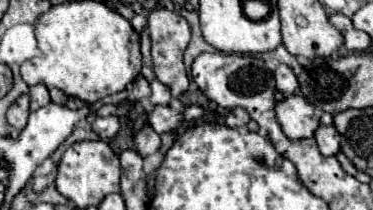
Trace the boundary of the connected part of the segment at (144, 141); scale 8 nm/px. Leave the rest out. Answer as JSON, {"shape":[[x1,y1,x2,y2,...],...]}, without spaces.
{"shape":[[147,125,143,129,139,129,139,131,133,133,133,143,135,143,135,151,141,157,147,157,147,155,159,151,159,147,161,147,159,135,151,127,147,127]]}

